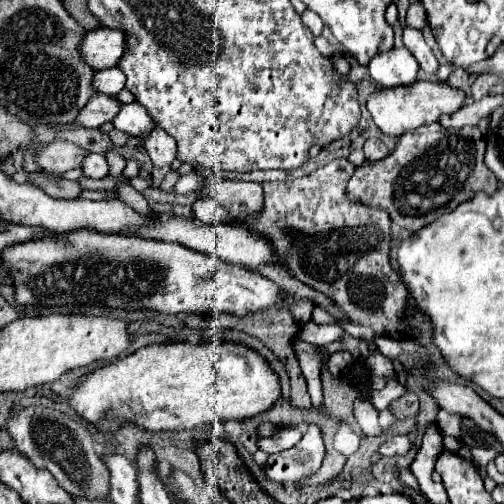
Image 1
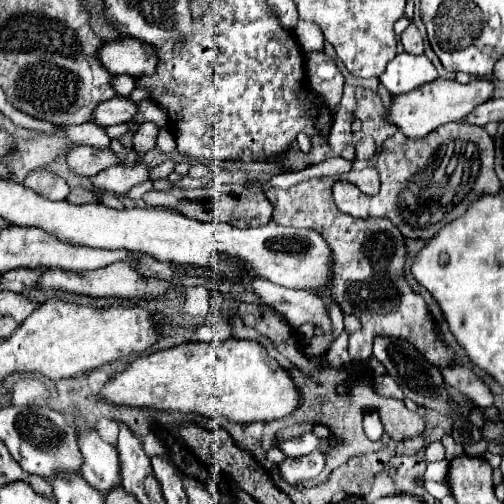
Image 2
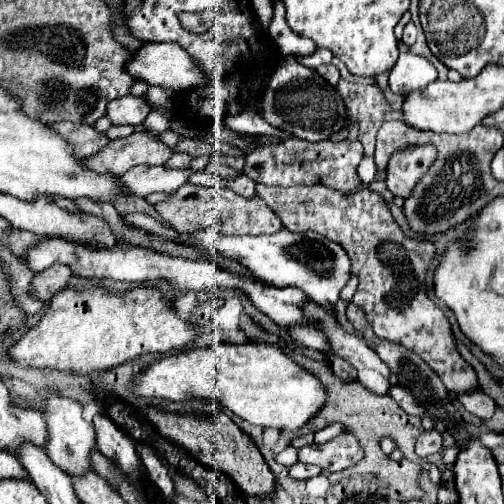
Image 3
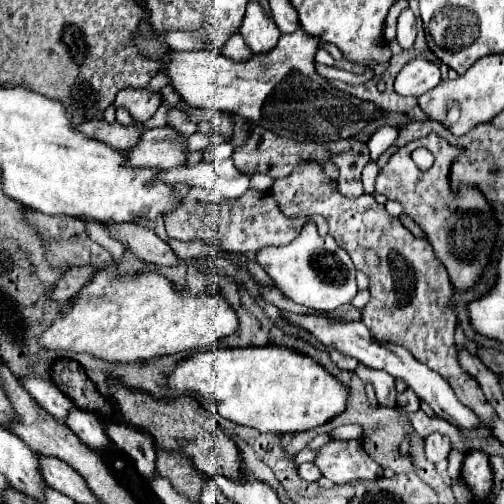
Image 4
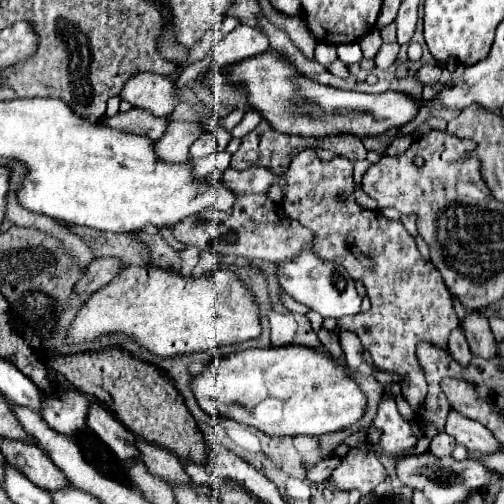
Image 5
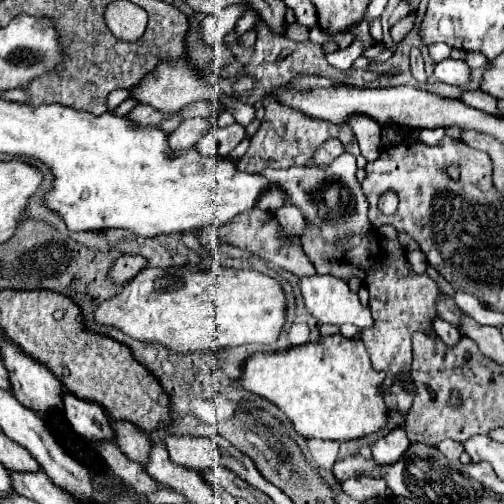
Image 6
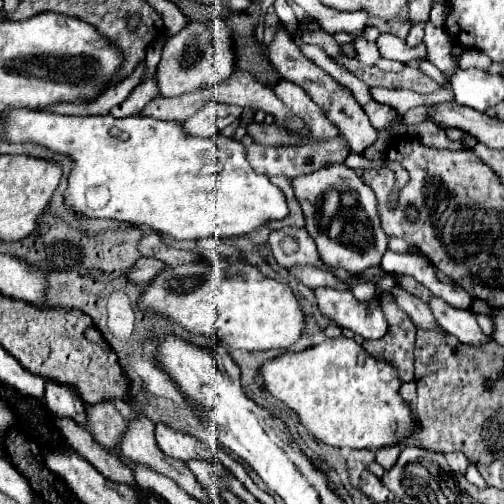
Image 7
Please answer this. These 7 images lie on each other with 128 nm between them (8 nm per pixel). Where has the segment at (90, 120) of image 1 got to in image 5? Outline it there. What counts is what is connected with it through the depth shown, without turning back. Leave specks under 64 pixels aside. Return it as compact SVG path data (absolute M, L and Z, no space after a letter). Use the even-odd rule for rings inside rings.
M140 72L126 82L120 98L136 108L150 110L154 116L168 116L180 104L180 90L168 76Z

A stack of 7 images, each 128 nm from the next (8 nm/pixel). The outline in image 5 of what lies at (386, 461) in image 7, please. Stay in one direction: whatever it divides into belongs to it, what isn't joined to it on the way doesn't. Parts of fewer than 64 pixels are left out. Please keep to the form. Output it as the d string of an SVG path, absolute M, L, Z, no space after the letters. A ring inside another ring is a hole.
M388 392L380 400L374 428L380 432L380 442L376 444L378 454L402 454L418 442L412 424L398 414L394 396Z

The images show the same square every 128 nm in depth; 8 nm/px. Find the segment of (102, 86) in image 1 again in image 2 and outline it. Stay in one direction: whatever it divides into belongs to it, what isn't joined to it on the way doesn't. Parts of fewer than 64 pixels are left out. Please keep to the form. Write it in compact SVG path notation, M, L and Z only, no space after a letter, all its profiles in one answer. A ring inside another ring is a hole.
M114 76L114 78L112 78L112 86L116 88L116 92L118 92L120 96L130 96L132 90L136 88L134 78L130 78L130 76Z

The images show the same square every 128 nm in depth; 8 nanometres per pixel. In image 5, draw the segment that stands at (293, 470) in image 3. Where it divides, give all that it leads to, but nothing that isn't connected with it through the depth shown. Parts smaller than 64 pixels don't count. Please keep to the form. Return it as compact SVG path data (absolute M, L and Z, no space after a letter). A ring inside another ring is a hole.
M332 456L332 458L320 460L316 466L312 466L308 470L308 480L310 482L326 482L332 476L334 468L340 464L340 460L344 460L344 458L342 456Z

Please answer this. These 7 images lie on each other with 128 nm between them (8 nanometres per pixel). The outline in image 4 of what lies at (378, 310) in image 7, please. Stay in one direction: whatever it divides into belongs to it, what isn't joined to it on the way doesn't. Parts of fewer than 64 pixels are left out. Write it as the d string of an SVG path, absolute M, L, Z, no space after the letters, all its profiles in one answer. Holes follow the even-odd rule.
M306 224L300 236L284 248L260 250L256 260L290 300L314 310L334 312L336 308L350 304L358 292L354 280L356 268L350 256L334 242L332 236L318 236L314 224Z

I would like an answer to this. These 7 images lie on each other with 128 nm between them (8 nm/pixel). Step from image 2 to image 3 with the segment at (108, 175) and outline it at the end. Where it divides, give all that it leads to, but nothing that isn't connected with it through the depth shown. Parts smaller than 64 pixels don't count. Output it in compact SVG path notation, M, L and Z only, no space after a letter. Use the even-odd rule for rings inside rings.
M136 166L130 172L122 174L118 180L134 194L146 198L154 192L176 192L180 186L188 182L194 170L174 170L166 166Z

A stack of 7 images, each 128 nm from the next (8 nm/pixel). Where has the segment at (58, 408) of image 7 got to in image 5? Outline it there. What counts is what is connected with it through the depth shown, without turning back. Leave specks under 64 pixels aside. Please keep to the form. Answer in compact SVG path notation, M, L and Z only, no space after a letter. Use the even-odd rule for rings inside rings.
M92 402L86 416L86 426L100 436L100 440L120 458L120 460L136 460L138 450L134 446L134 434L124 428L116 416L106 410L100 402Z

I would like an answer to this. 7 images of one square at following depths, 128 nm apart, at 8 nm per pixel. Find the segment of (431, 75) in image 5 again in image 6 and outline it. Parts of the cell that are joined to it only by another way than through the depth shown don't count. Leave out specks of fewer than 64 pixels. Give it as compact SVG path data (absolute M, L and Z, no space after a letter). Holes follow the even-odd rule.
M442 60L435 65L434 78L452 86L460 86L460 88L468 88L470 86L470 68L466 62L462 60Z

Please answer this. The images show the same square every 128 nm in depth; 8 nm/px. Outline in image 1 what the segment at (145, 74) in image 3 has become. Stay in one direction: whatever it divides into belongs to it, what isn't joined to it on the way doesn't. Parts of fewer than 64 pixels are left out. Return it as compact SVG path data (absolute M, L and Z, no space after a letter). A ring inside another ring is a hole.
M98 28L86 32L80 50L90 68L106 70L106 68L114 68L122 60L124 52L128 50L128 44L122 32Z

